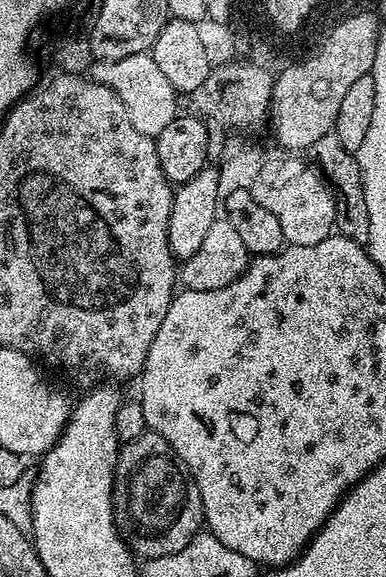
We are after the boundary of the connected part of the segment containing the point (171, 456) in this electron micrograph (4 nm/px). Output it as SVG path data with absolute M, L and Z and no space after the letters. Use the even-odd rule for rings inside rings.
M146 430L137 439L124 443L120 447L119 461L115 467L115 524L119 527L119 536L136 557L152 560L153 558L161 558L165 554L177 554L177 550L185 550L185 546L189 546L191 539L204 527L205 521L198 511L191 512L188 516L178 516L175 512L169 513L168 516L159 516L159 503L163 499L167 499L171 504L189 503L190 500L193 500L193 481L188 473L186 464L179 459L179 455L173 450L173 446L169 446L169 442L165 442L165 438L161 438L157 433Z

